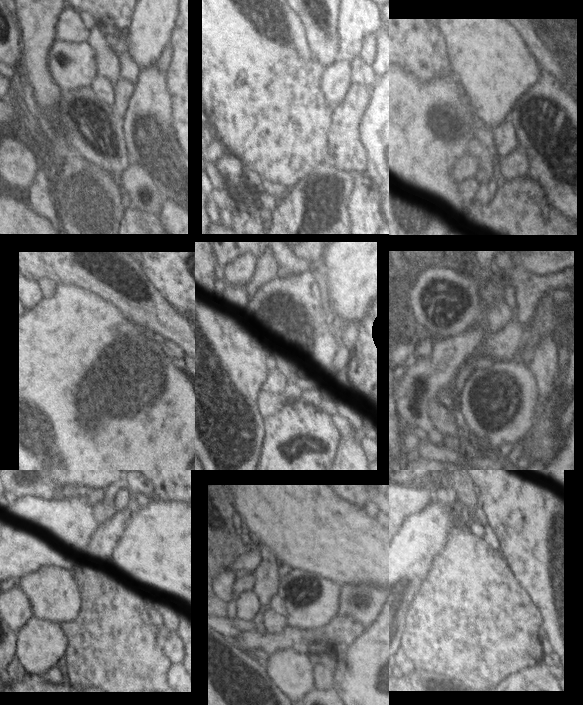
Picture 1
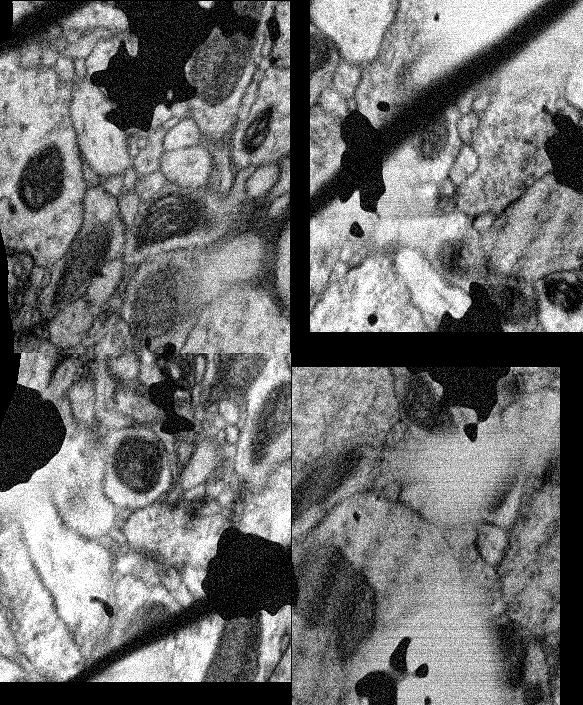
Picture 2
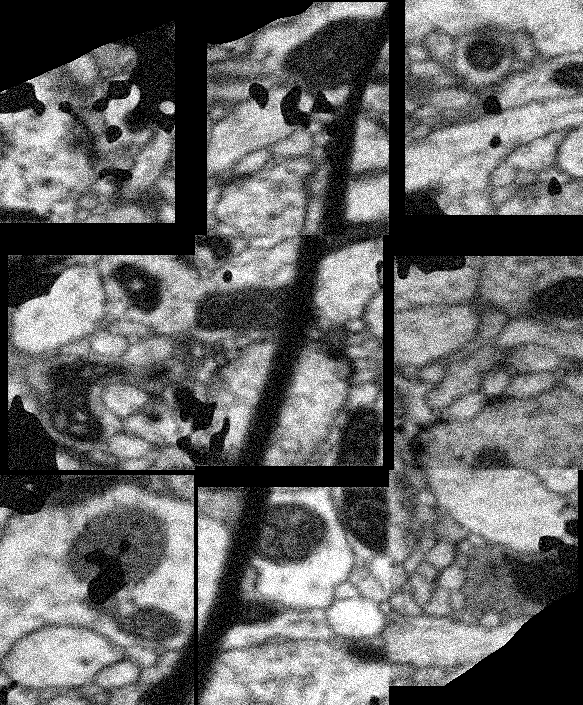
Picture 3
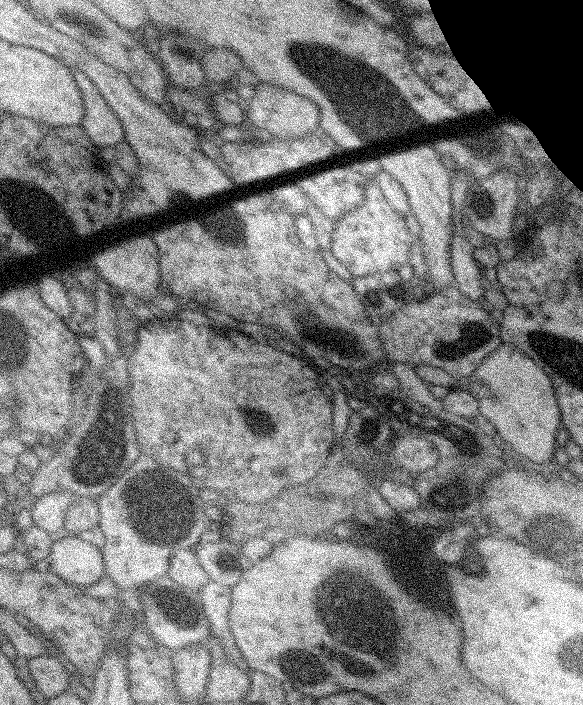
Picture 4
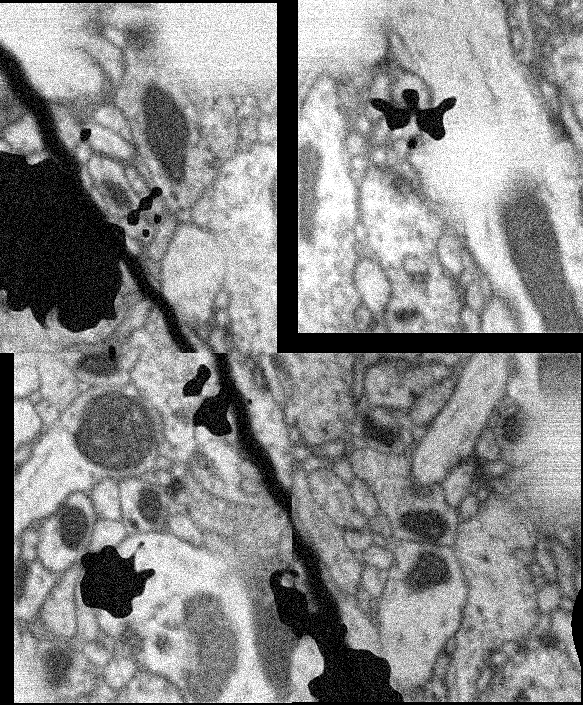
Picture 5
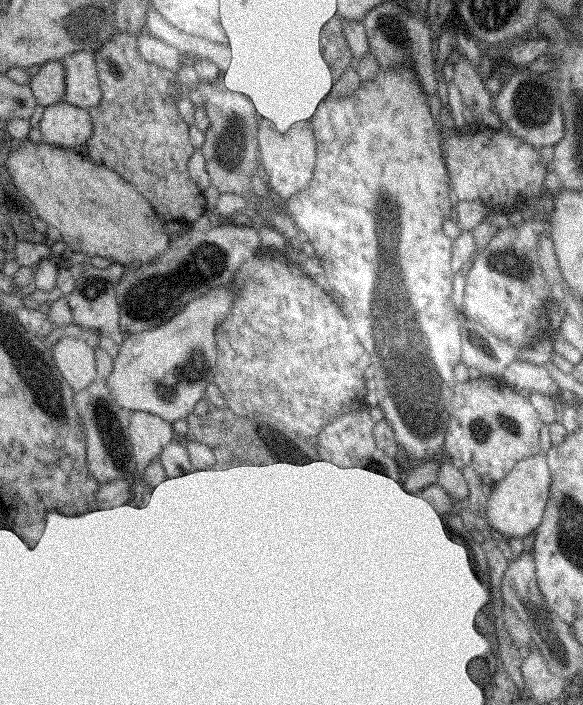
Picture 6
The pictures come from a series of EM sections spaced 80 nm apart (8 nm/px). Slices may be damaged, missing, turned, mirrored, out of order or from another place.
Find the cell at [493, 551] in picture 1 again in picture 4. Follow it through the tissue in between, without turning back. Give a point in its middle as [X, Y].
[261, 419]

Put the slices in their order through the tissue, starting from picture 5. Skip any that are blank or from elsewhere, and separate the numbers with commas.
5, 4, 3, 6, 2, 1

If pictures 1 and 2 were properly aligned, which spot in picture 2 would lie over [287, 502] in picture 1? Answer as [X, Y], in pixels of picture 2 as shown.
[574, 205]

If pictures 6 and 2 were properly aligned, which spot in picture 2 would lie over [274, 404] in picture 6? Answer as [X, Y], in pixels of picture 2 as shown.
[341, 435]

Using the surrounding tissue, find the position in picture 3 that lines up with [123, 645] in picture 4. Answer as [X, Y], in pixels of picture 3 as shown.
[277, 678]

